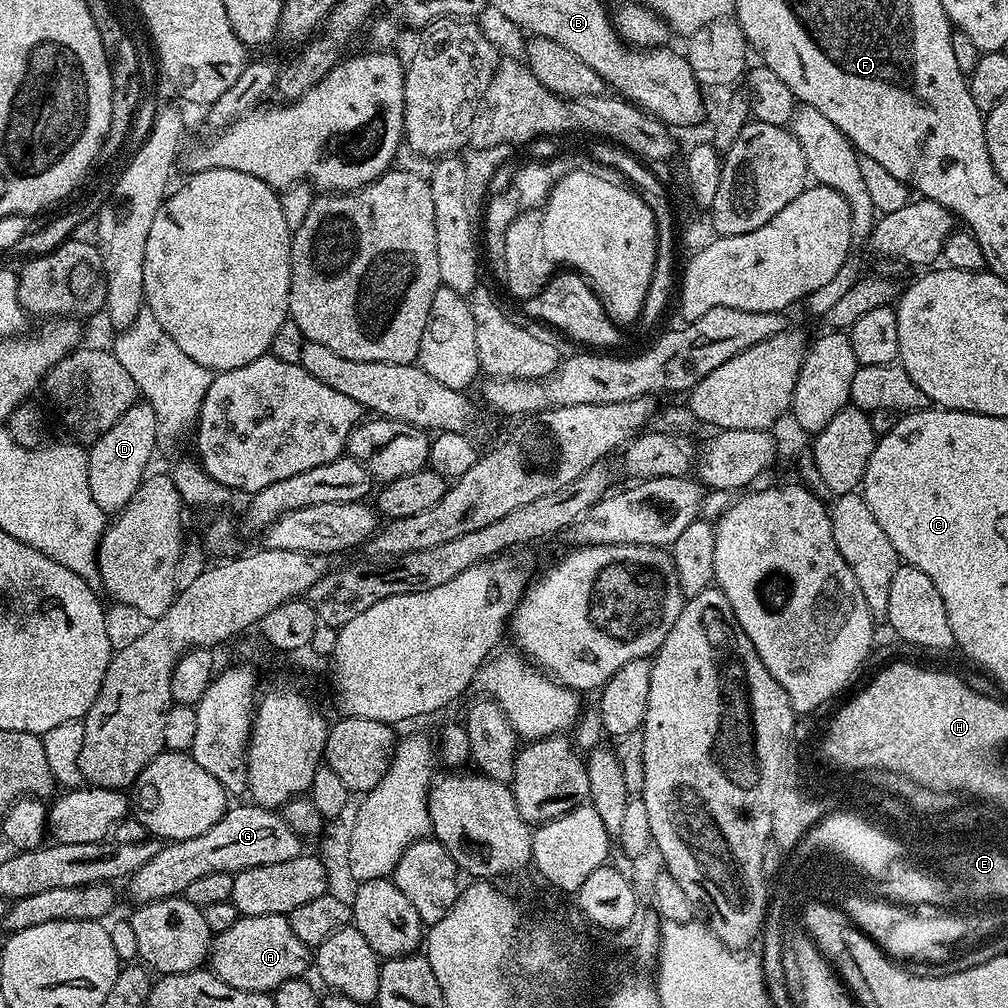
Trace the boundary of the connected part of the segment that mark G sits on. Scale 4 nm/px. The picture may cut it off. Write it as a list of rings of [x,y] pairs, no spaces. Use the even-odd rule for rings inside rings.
[[[245,802],[229,807],[223,818],[206,834],[198,834],[198,838],[186,838],[165,843],[127,881],[126,887],[130,895],[136,899],[137,905],[149,904],[152,900],[165,900],[171,896],[181,895],[190,882],[195,882],[205,874],[215,872],[231,872],[233,874],[253,868],[254,866],[270,866],[270,862],[290,862],[290,858],[301,855],[302,838],[290,830],[279,811],[262,808],[259,804]]]

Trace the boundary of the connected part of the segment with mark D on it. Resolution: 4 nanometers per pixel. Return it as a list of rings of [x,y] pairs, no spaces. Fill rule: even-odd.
[[[147,402],[132,404],[130,410],[126,410],[126,414],[122,414],[118,422],[114,422],[114,426],[106,430],[106,434],[102,434],[102,438],[90,445],[87,449],[90,494],[104,513],[121,512],[126,502],[134,498],[134,494],[146,479],[148,463],[155,452],[158,452],[155,416]]]

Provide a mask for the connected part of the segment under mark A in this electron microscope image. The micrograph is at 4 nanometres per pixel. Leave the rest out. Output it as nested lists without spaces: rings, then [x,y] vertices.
[[[287,915],[241,916],[234,926],[215,933],[210,949],[210,968],[222,982],[238,990],[275,992],[282,982],[299,980],[309,971],[314,956],[294,934]]]

